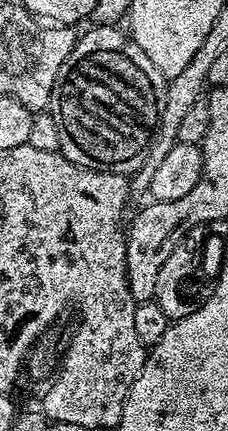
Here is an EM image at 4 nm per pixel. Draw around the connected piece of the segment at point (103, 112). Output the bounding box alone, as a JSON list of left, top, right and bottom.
[54,26,166,177]

